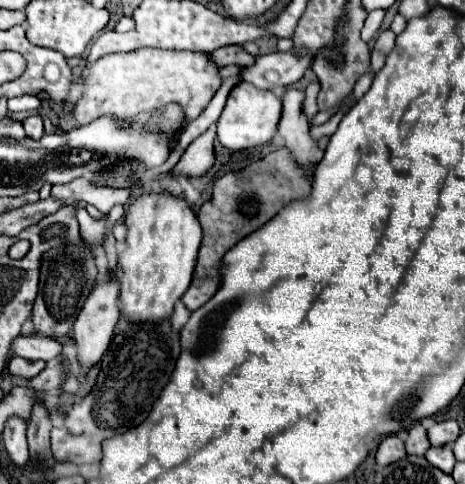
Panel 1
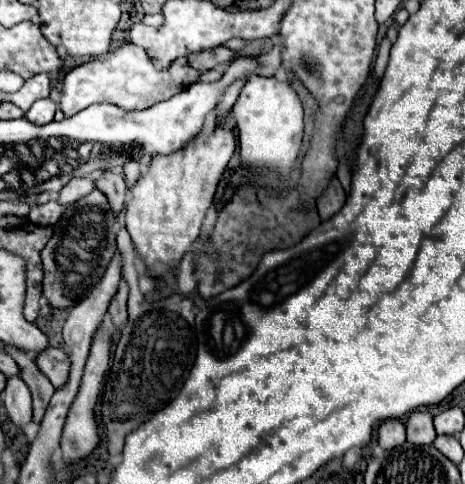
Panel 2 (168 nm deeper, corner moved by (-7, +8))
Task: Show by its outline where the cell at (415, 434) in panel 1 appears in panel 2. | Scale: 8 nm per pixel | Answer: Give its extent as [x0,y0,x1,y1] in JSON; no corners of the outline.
[406,412,436,444]

